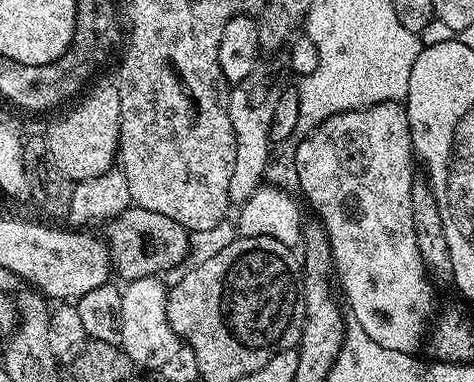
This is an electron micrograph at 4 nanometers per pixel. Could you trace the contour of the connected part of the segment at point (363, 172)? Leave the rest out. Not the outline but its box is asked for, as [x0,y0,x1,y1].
[293,101,432,354]

